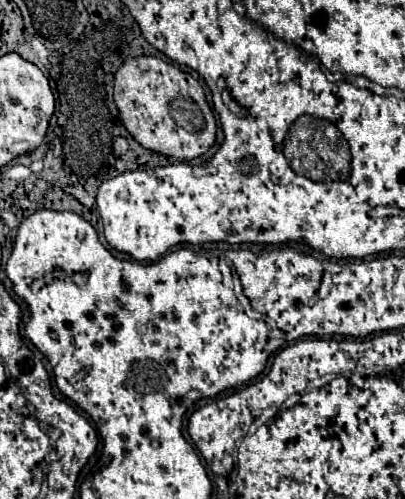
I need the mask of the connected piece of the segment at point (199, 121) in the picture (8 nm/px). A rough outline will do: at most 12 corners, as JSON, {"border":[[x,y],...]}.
{"border":[[159,57],[115,75],[131,137],[195,159],[215,117],[195,77]]}

